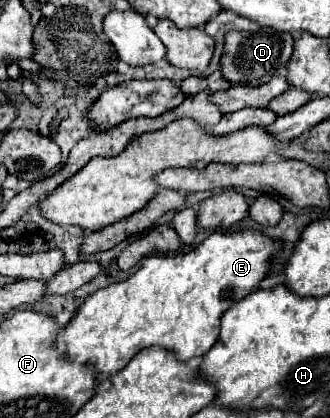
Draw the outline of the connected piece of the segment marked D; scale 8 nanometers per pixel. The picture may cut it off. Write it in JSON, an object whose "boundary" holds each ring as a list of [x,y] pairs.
{"boundary":[[[266,26],[258,32],[226,32],[220,68],[224,80],[228,80],[232,86],[260,86],[270,82],[272,78],[284,76],[290,56],[292,36],[286,32],[274,32]]]}

